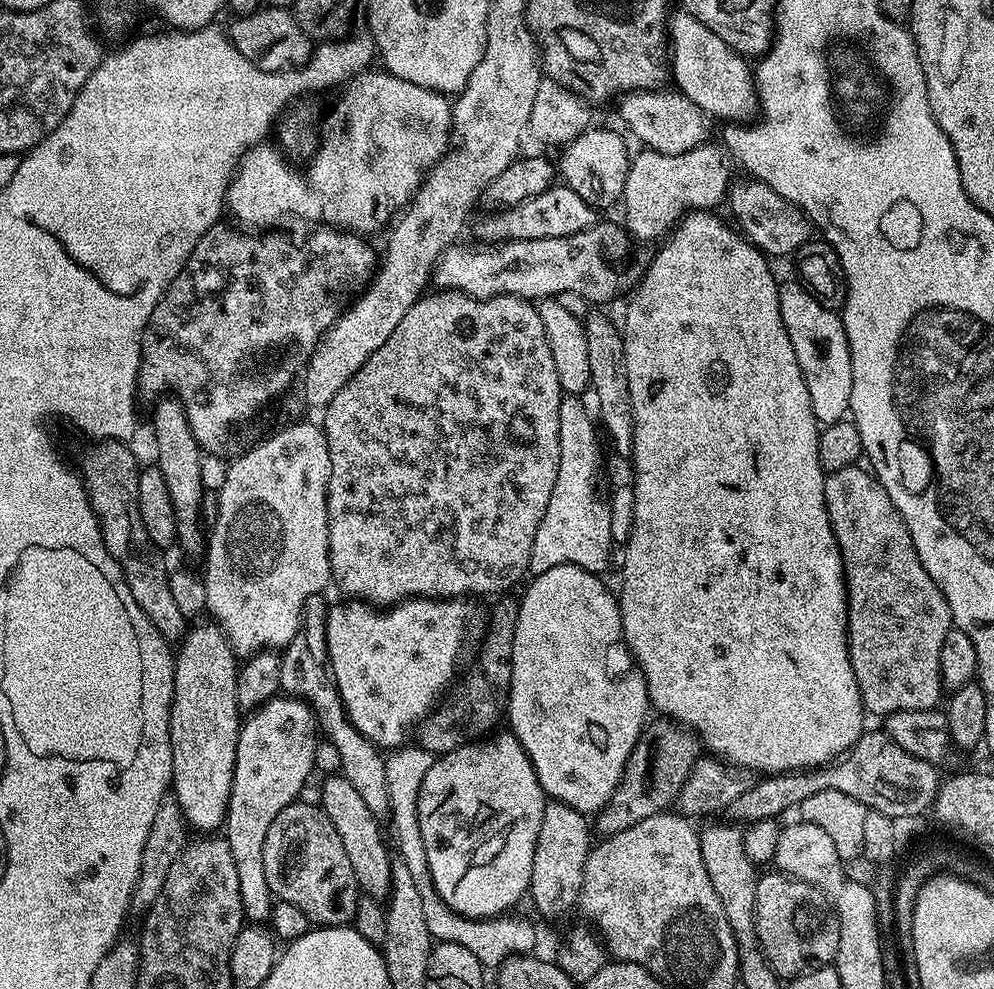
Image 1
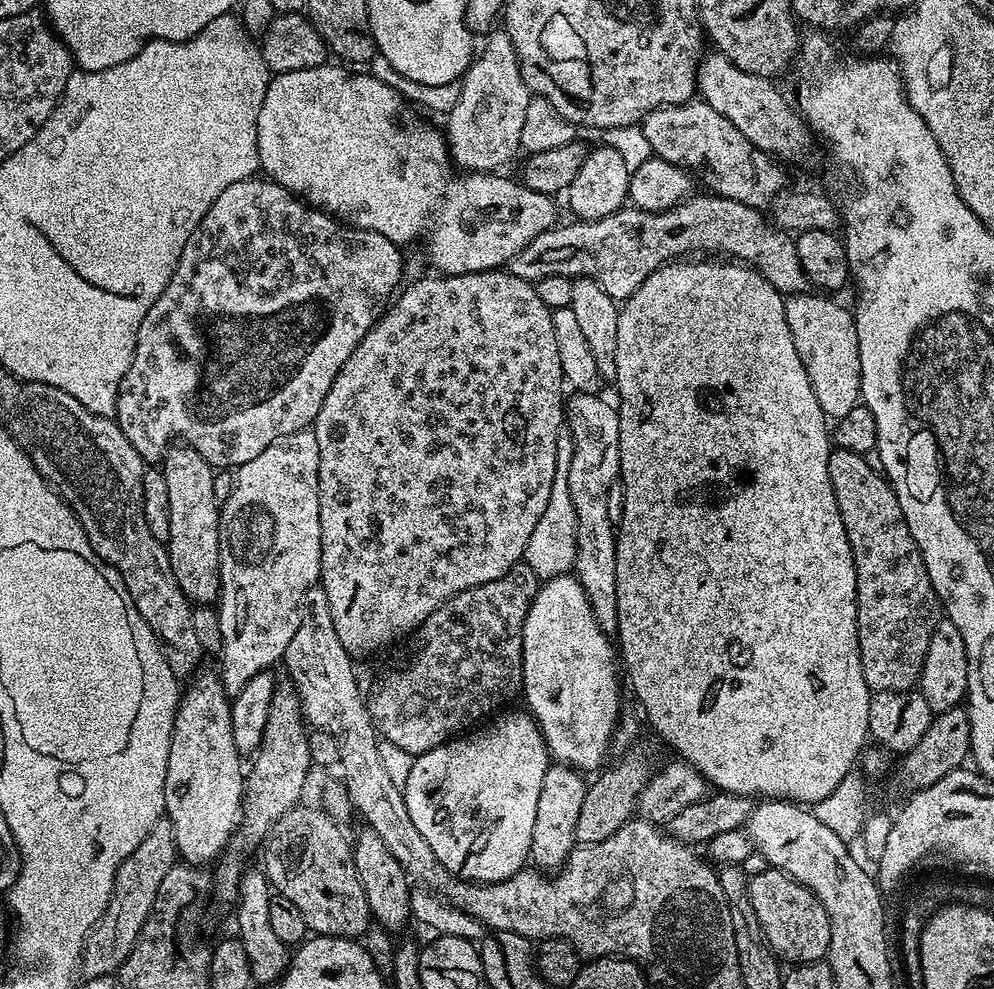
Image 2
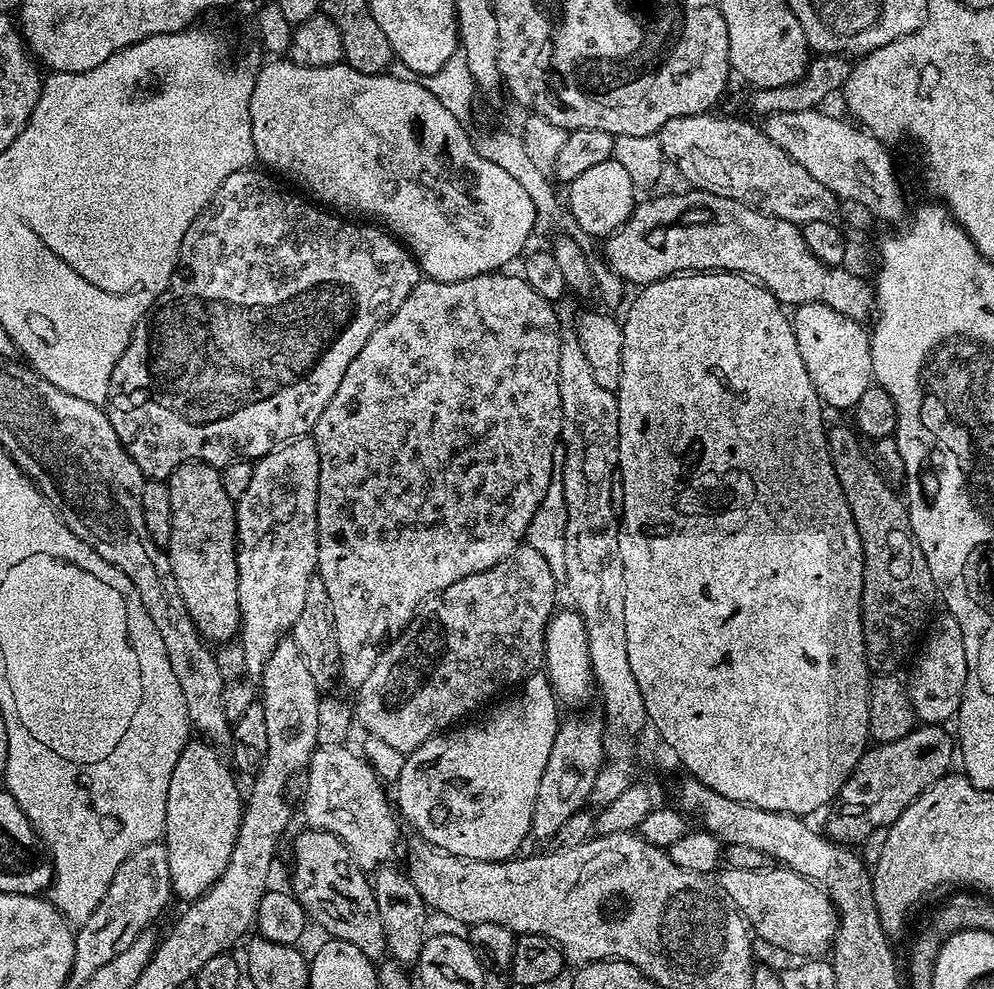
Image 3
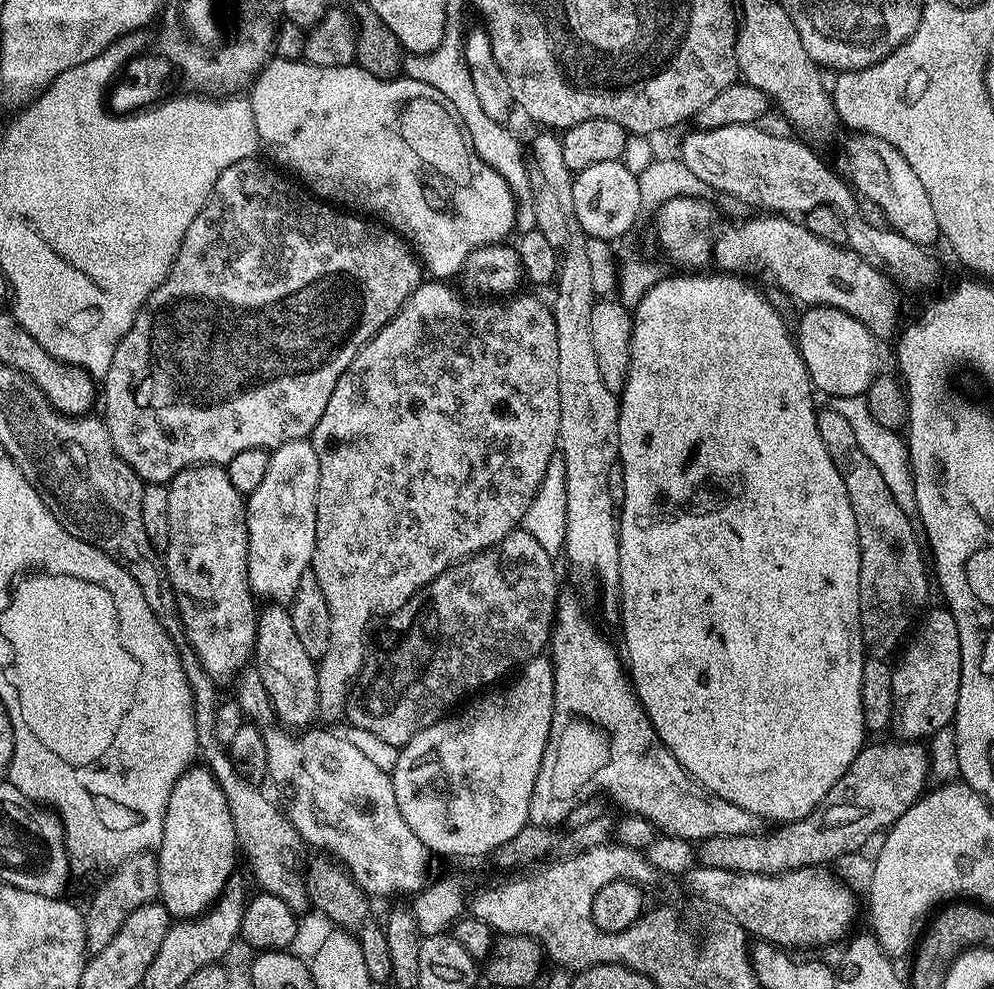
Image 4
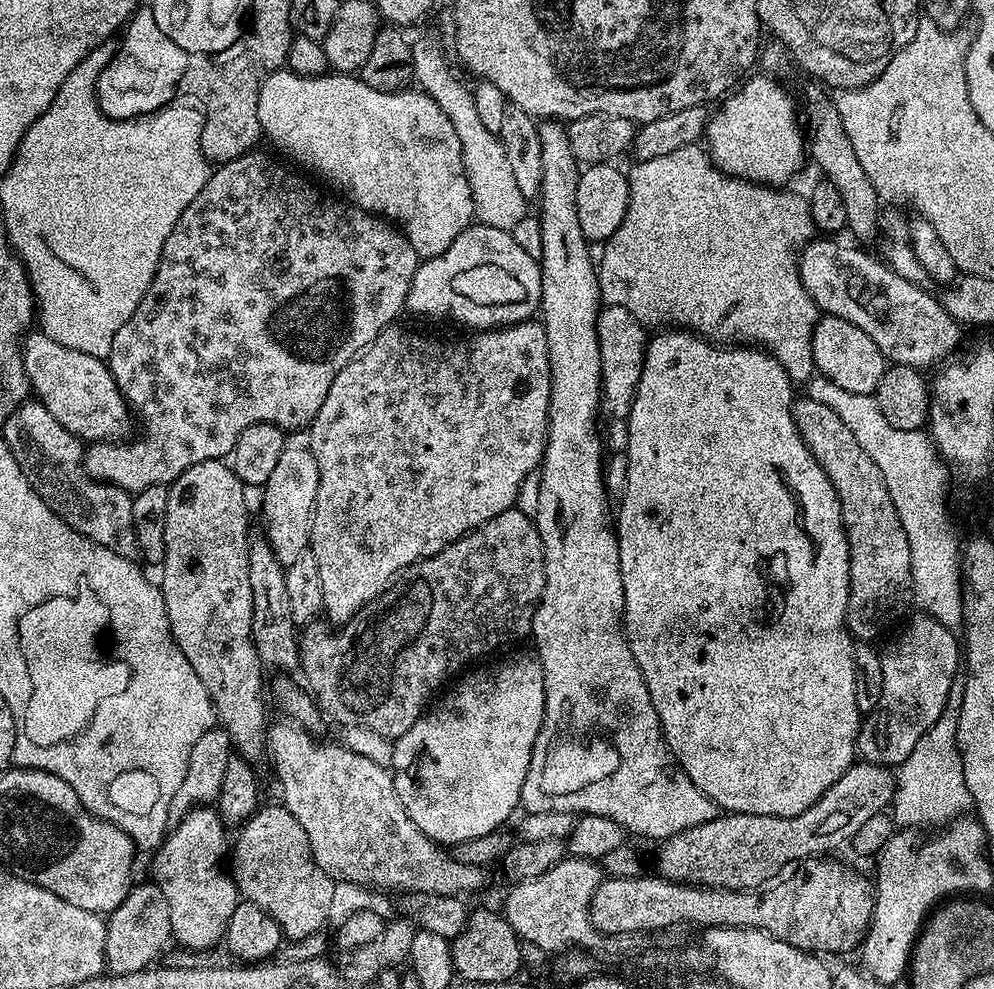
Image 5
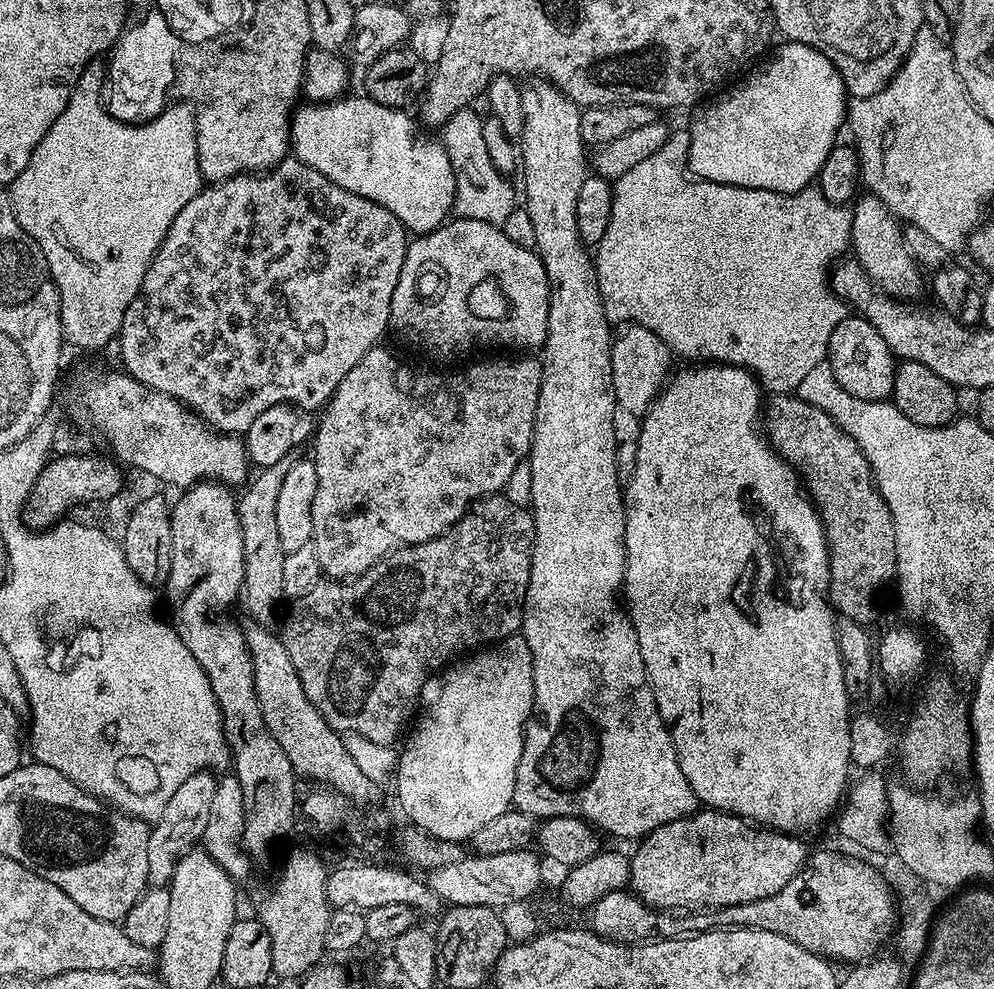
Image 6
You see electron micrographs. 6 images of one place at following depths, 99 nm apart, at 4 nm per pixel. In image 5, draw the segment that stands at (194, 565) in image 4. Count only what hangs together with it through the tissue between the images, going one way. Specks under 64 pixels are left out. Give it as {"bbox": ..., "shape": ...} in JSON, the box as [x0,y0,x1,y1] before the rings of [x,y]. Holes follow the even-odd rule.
{"bbox":[158,459,270,762],"shape":[[[223,459],[192,464],[178,479],[172,481],[168,488],[168,501],[166,502],[166,514],[164,515],[164,563],[162,565],[164,577],[158,580],[158,587],[164,593],[166,614],[168,615],[168,625],[172,631],[172,637],[182,650],[182,654],[186,654],[186,662],[190,662],[190,666],[194,666],[194,674],[198,674],[198,678],[202,678],[202,686],[206,686],[208,696],[216,709],[216,719],[219,727],[223,728],[225,734],[232,739],[235,755],[242,756],[249,762],[257,762],[256,760],[260,759],[263,761],[266,756],[265,748],[267,746],[267,730],[270,725],[270,718],[264,713],[264,700],[260,697],[260,691],[263,688],[265,691],[266,688],[266,680],[264,684],[266,668],[260,661],[251,634],[252,610],[250,570],[248,569],[250,533],[248,534],[248,504],[244,501],[244,492],[246,492],[246,485],[236,476],[234,468],[225,463]]]}

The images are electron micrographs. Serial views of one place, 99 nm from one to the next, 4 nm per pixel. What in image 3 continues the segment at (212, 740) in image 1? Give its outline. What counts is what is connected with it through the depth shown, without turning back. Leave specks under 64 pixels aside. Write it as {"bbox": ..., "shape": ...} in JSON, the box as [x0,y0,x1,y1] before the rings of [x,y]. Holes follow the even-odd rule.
{"bbox":[162,743,242,902],"shape":[[[199,743],[185,746],[174,774],[170,774],[162,837],[169,856],[171,891],[184,902],[199,899],[221,878],[234,848],[242,813],[242,794],[240,798],[233,769],[211,744]]]}

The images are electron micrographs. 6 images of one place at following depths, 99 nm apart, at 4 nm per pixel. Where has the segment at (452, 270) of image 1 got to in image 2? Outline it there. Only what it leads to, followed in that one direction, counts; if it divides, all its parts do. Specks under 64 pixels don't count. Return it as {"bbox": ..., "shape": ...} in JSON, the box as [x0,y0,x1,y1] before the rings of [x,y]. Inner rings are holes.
{"bbox":[510,194,809,302],"shape":[[[693,194],[681,204],[667,208],[664,212],[644,212],[635,206],[625,206],[606,218],[577,219],[572,222],[576,224],[561,223],[535,236],[510,262],[510,271],[529,282],[545,280],[551,276],[592,279],[602,286],[606,294],[610,294],[612,300],[623,302],[632,296],[634,290],[638,290],[638,286],[642,286],[642,282],[646,282],[646,278],[650,278],[650,274],[654,274],[654,270],[658,270],[661,264],[687,257],[689,254],[723,254],[761,272],[782,294],[809,291],[808,275],[800,265],[795,239],[789,233],[769,222],[759,208],[751,208],[725,196],[707,195]]]}

